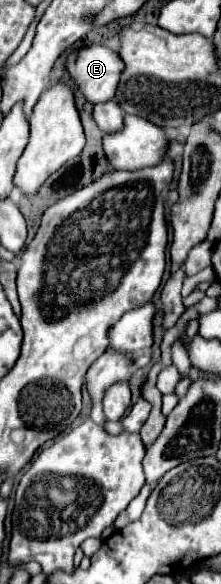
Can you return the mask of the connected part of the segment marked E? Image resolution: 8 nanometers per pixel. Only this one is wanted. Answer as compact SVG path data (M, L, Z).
M90 45L68 55L68 71L90 103L104 103L116 95L124 61L104 45Z

